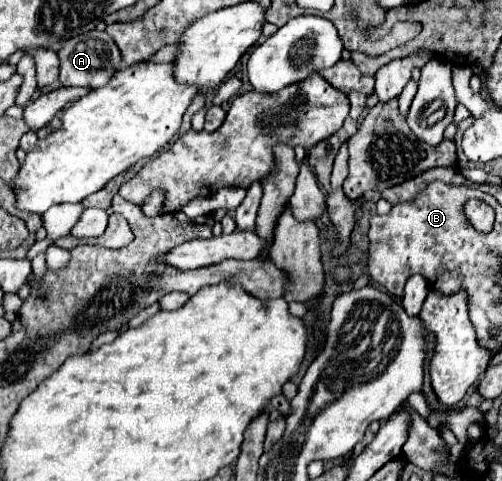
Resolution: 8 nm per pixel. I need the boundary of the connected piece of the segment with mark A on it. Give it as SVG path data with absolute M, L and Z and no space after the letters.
M97 29L87 31L85 35L77 35L77 39L69 39L61 43L57 55L61 61L59 81L63 83L63 87L89 87L89 89L103 87L111 81L113 73L123 65L121 51L115 45L115 41L105 31L97 31Z

